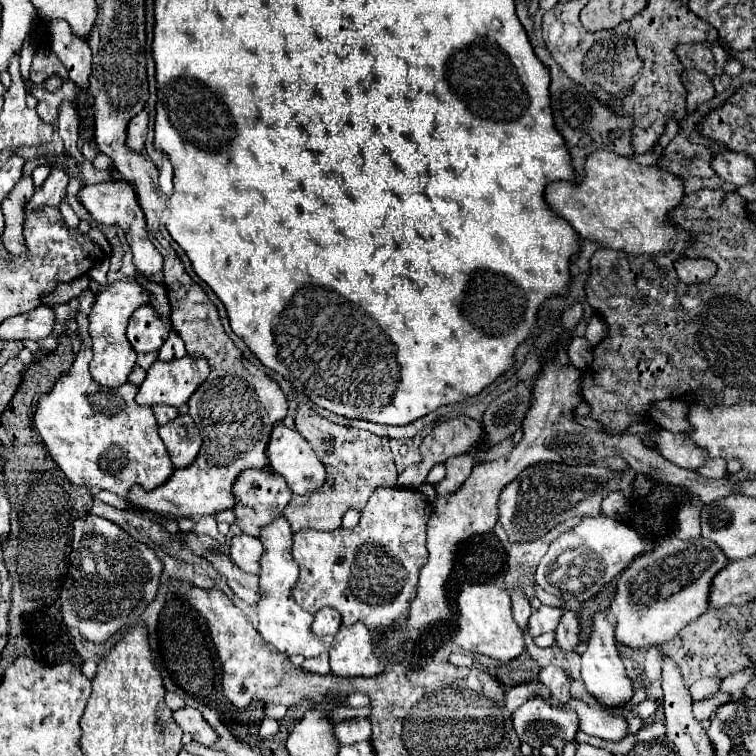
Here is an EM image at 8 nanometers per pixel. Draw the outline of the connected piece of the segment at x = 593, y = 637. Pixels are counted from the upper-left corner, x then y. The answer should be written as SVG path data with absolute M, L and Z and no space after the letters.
M596 611L592 617L592 631L586 639L586 651L582 653L582 679L586 683L588 693L600 699L606 707L626 703L632 697L632 681L626 677L624 665L614 641L614 625L608 621L606 611Z

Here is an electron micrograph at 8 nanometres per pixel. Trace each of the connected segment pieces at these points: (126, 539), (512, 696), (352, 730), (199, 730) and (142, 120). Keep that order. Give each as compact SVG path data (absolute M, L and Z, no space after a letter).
M86 515L74 523L68 575L60 591L60 611L66 629L78 631L82 639L102 645L142 619L146 607L160 589L162 561L154 549L132 539L116 523Z
M524 683L524 685L516 685L516 687L508 687L504 689L504 705L506 705L506 711L508 713L514 713L522 701L526 701L530 695L542 695L544 699L548 699L552 705L554 701L550 699L550 693L546 691L546 687L542 687L542 683Z
M348 719L334 727L334 737L338 745L354 745L370 739L370 723L360 719Z
M182 707L182 709L174 711L172 717L174 717L174 723L178 723L178 727L180 727L184 733L190 733L196 743L212 745L212 743L216 741L214 729L206 723L206 719L202 717L202 713L200 713L198 709Z
M142 111L134 119L130 119L130 123L128 123L128 129L126 129L126 145L128 145L128 149L132 149L134 153L140 153L142 147L144 147L146 131L148 131L148 113Z

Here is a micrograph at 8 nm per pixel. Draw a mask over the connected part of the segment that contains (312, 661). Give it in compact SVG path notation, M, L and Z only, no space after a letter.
M322 653L318 657L310 657L302 663L304 669L308 669L310 673L320 673L320 675L326 675L330 673L330 665L328 665L328 653Z

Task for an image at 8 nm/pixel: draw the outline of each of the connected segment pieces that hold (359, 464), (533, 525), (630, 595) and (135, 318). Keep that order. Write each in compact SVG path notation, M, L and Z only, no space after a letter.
M298 405L296 431L310 443L320 463L326 467L328 477L322 489L318 491L318 495L312 495L310 499L294 497L286 505L284 515L290 521L290 527L294 533L302 529L332 531L342 523L342 515L348 509L362 511L362 507L366 505L368 497L372 495L376 487L396 487L398 473L396 473L394 457L388 445L388 437L378 437L364 429L332 423L324 419L310 405Z
M536 463L524 469L512 483L508 483L498 499L498 523L504 527L508 539L512 543L518 541L534 541L554 529L558 523L564 523L572 517L596 517L600 515L602 499L612 493L620 491L626 497L634 493L648 495L654 483L650 477L626 469L616 471L608 467L596 465L564 465L564 463Z
M662 539L650 553L636 557L620 575L610 611L616 617L616 641L628 649L658 647L674 639L682 627L706 611L710 579L728 563L708 539Z
M142 305L134 311L128 323L128 341L136 353L158 351L168 337L170 323L158 319L150 305Z

